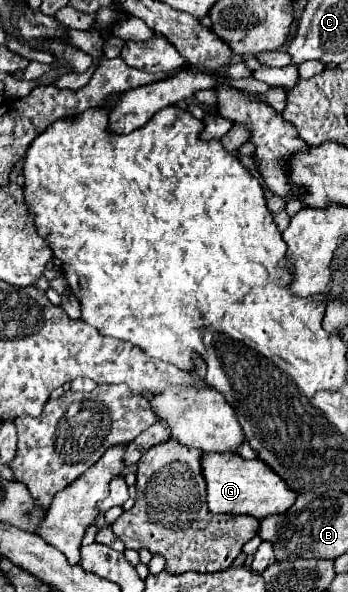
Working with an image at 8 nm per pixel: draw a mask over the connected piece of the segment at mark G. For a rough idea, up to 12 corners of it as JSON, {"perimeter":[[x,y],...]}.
{"perimeter":[[203,453],[211,513],[283,513],[295,493],[259,459]]}

